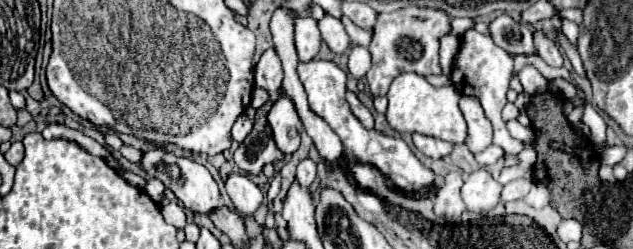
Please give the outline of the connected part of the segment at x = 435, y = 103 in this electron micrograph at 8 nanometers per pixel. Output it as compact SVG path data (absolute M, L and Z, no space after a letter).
M400 73L388 91L386 119L398 133L422 133L450 143L462 143L466 137L466 121L458 109L460 93L448 87L434 87L418 73Z

